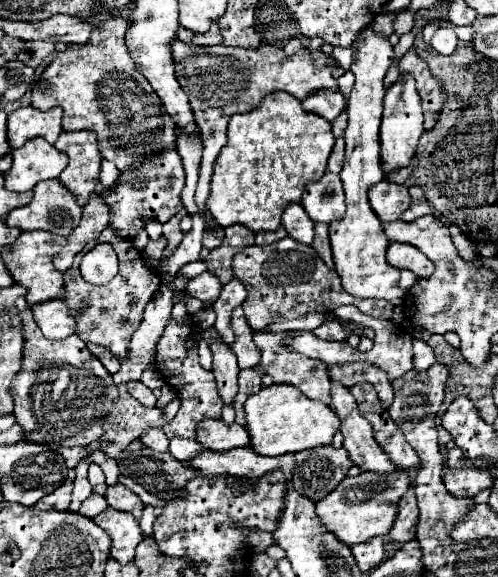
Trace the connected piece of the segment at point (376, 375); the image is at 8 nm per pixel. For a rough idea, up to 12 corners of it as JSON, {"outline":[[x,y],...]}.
{"outline":[[373,363],[331,365],[329,377],[351,389],[371,383],[385,409],[393,387],[385,371]]}

